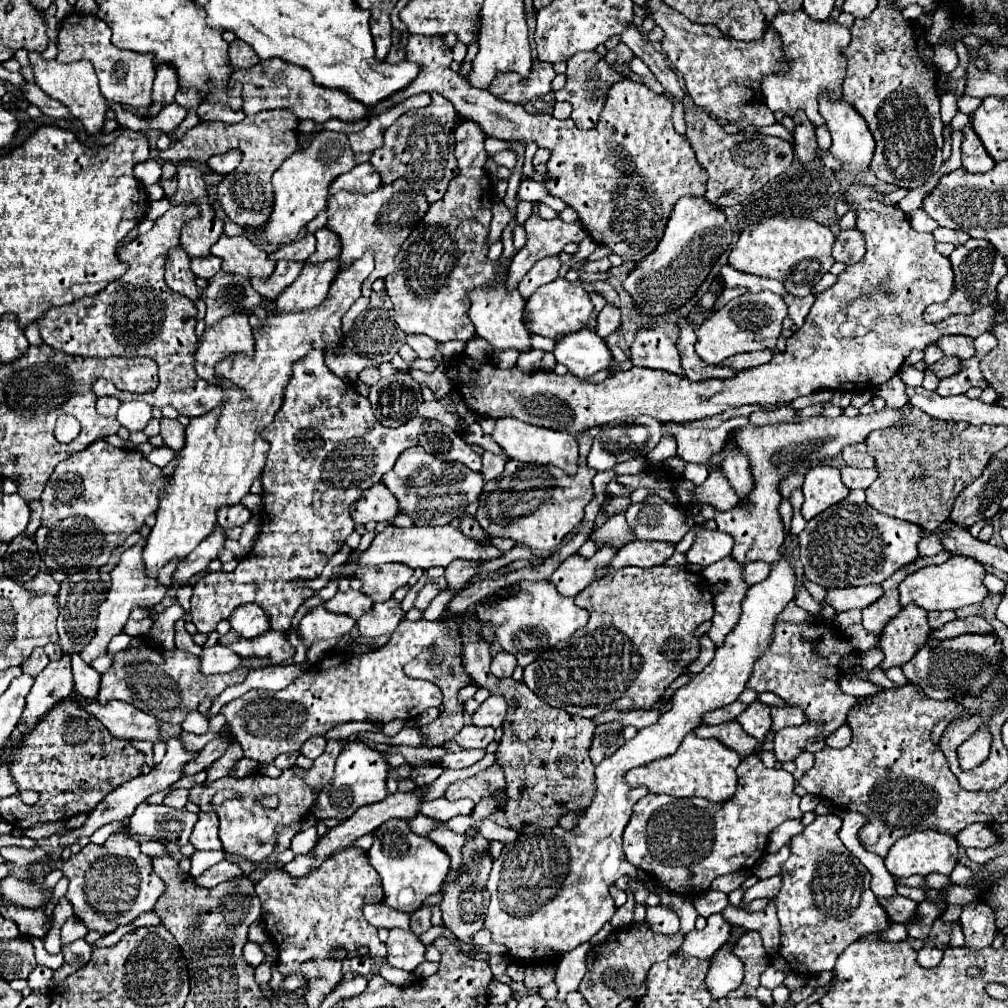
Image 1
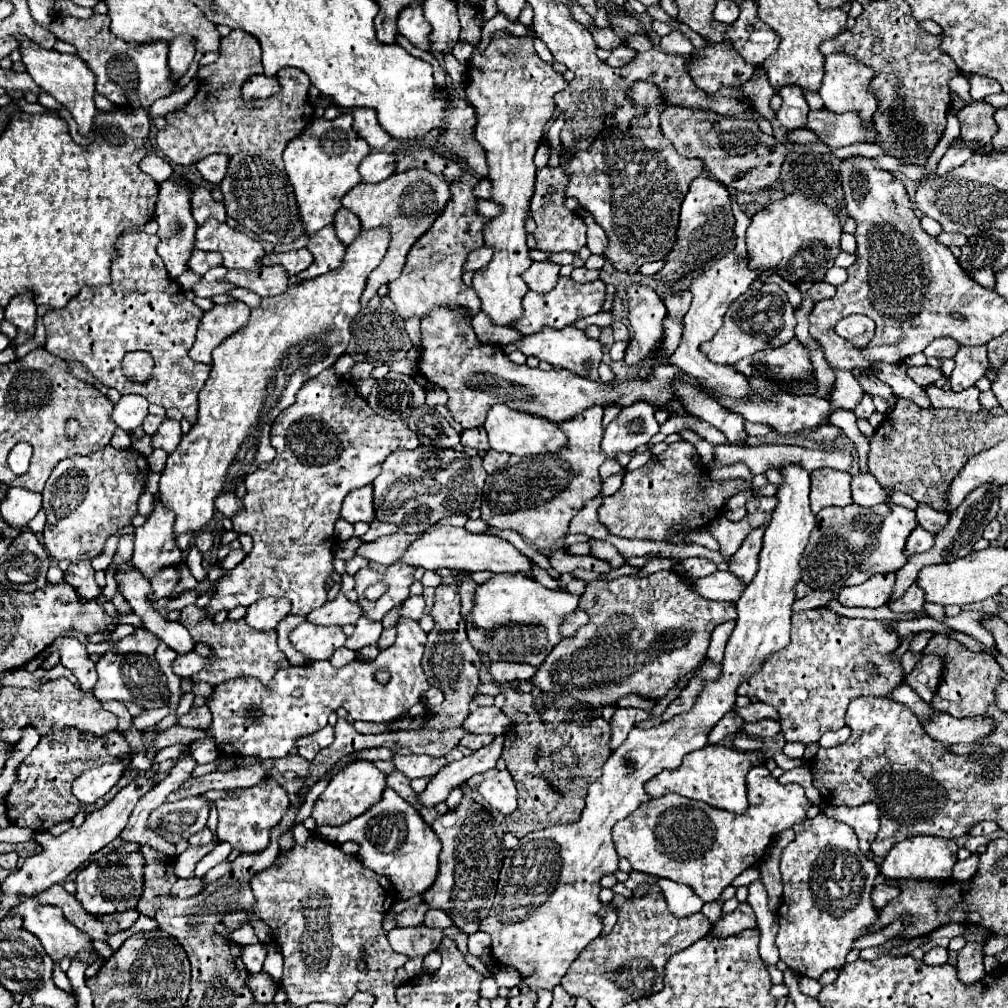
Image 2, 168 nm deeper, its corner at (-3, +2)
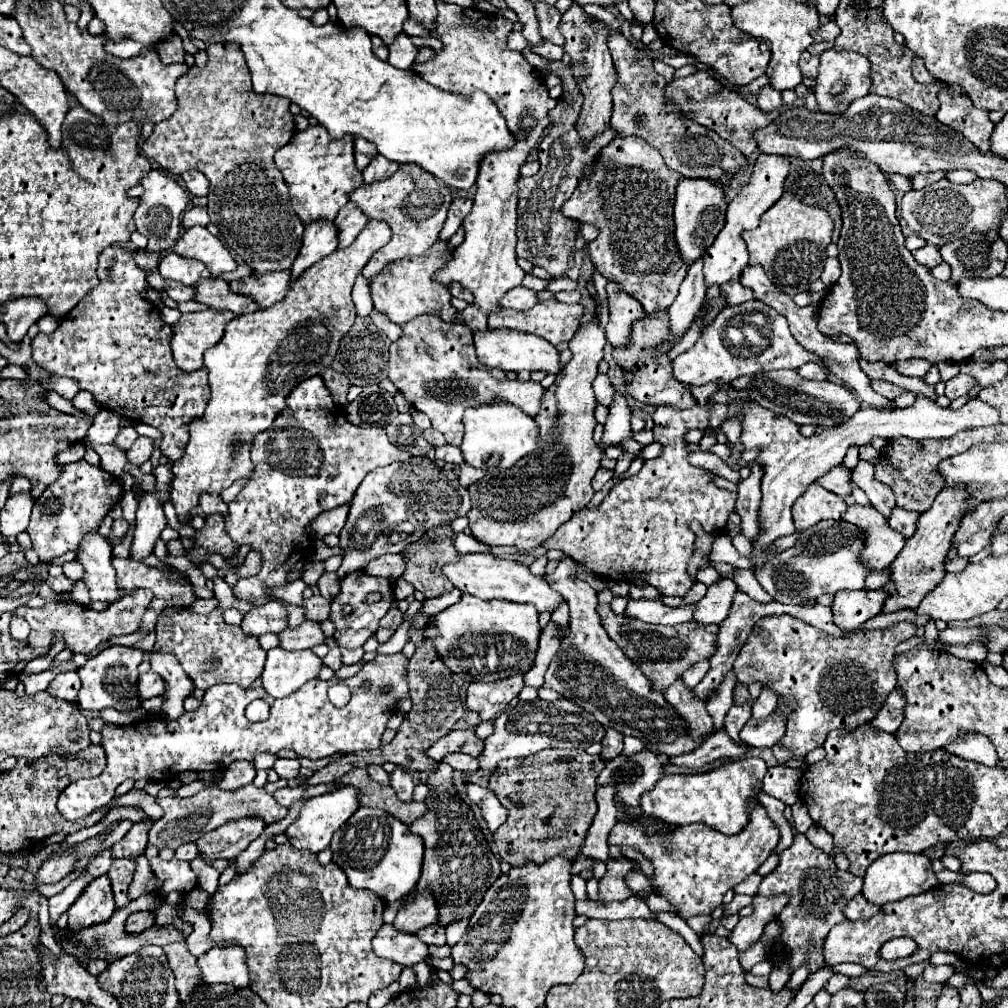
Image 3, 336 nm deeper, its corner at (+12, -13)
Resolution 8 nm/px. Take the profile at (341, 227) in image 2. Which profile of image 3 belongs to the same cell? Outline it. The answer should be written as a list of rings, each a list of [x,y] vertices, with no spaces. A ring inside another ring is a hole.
[[[346,203],[334,219],[334,225],[338,229],[338,247],[346,249],[360,235],[366,223],[368,223],[366,215],[360,213],[358,207],[352,207],[352,203]]]

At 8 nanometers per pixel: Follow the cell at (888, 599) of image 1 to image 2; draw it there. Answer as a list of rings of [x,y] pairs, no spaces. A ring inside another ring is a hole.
[[[983,484],[979,486],[977,490],[973,490],[965,500],[963,504],[951,514],[949,522],[947,522],[947,528],[943,528],[943,532],[937,532],[935,534],[935,544],[931,550],[927,552],[921,552],[921,554],[915,554],[907,560],[907,564],[903,568],[897,570],[897,584],[895,584],[895,590],[893,590],[893,596],[891,600],[897,600],[905,594],[905,590],[915,582],[919,570],[923,566],[929,566],[929,564],[945,564],[945,562],[953,562],[957,558],[963,558],[967,556],[971,550],[973,550],[973,544],[981,538],[983,534],[983,528],[995,520],[999,512],[999,486],[993,486],[993,484]]]

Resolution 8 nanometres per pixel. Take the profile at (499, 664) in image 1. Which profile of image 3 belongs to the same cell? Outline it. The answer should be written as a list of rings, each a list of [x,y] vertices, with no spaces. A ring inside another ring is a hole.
[[[508,677],[494,683],[470,683],[466,691],[466,707],[476,711],[484,721],[494,719],[522,689],[522,677]]]

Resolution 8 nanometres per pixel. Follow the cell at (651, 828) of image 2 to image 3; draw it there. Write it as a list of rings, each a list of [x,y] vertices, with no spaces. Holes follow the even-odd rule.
[[[748,801],[746,805],[752,809],[750,821],[744,831],[732,837],[718,833],[708,825],[684,825],[672,829],[656,817],[638,815],[628,823],[620,819],[608,833],[608,845],[638,849],[652,863],[654,875],[650,877],[650,885],[654,893],[664,897],[682,919],[710,915],[722,905],[724,893],[754,873],[780,841],[780,829],[770,819],[766,807],[758,801]],[[648,827],[656,827],[656,831],[648,833]]]

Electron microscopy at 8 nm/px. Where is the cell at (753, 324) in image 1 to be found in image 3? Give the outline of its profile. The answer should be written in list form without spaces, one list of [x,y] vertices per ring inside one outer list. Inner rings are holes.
[[[746,301],[734,307],[724,307],[716,319],[704,327],[700,339],[696,341],[694,347],[690,347],[686,353],[682,353],[680,357],[674,359],[674,379],[680,383],[688,383],[688,385],[706,385],[710,381],[726,381],[730,383],[736,377],[742,375],[750,375],[756,371],[770,371],[770,369],[798,369],[800,365],[808,363],[808,361],[818,361],[820,357],[806,351],[790,333],[786,319],[778,313],[772,311],[772,307],[768,307],[762,301]]]

